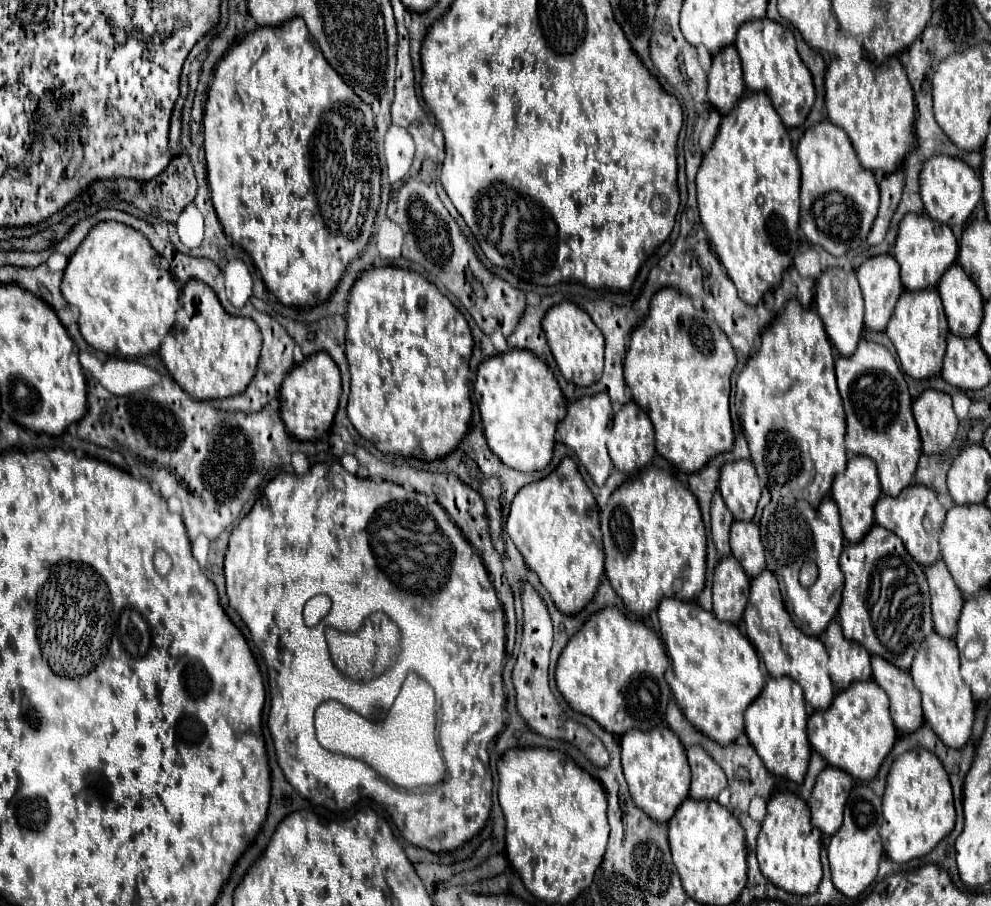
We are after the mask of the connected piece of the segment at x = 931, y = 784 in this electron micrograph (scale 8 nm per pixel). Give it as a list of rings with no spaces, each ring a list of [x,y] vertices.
[[[909,750],[893,760],[887,774],[887,786],[883,794],[883,826],[881,840],[887,856],[893,862],[909,862],[925,856],[933,846],[943,840],[955,826],[953,792],[943,770],[943,764],[929,750]]]

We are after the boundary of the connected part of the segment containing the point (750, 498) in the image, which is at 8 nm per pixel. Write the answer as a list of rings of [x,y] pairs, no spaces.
[[[735,460],[721,466],[721,496],[735,520],[751,520],[761,498],[761,482],[751,460]]]

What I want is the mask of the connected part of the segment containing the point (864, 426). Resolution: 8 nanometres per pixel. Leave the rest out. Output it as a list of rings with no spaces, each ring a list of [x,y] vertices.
[[[861,340],[853,356],[841,356],[835,362],[835,372],[847,414],[847,450],[869,456],[877,464],[883,492],[889,496],[899,494],[913,482],[921,456],[921,438],[913,420],[911,394],[901,368],[885,346]]]

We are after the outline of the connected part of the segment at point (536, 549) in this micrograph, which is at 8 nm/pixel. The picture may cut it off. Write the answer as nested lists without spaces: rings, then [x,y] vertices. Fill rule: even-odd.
[[[569,456],[547,478],[519,490],[507,518],[507,534],[551,594],[559,612],[577,614],[595,596],[603,574],[599,508]]]

